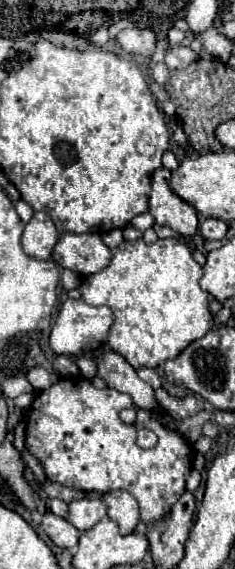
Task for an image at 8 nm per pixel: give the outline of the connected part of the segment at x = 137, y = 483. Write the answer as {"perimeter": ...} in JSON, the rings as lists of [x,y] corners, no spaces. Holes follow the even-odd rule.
{"perimeter":[[[70,377],[70,379],[60,379],[48,389],[40,391],[38,397],[34,399],[32,407],[26,413],[26,445],[30,453],[42,463],[44,473],[50,481],[62,483],[72,487],[78,483],[80,491],[96,491],[96,493],[108,493],[114,489],[124,489],[130,495],[136,497],[140,511],[142,511],[142,521],[146,525],[164,519],[170,511],[170,507],[182,497],[186,477],[190,473],[190,455],[192,449],[190,445],[178,435],[176,431],[166,429],[150,411],[146,409],[136,409],[138,417],[134,425],[126,425],[120,421],[120,411],[134,407],[130,395],[124,395],[116,389],[96,389],[88,379],[84,377]],[[138,427],[152,429],[158,435],[158,443],[154,449],[140,449],[136,445],[136,431]]]}

